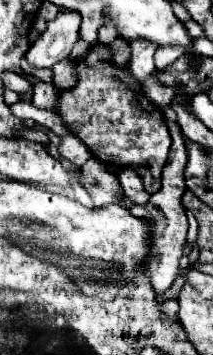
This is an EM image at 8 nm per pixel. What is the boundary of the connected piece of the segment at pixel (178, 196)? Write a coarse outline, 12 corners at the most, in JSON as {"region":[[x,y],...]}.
{"region":[[168,121],[172,147],[162,189],[134,215],[156,221],[154,293],[178,277],[188,221],[182,207],[186,149]]}

